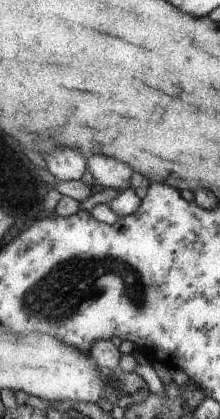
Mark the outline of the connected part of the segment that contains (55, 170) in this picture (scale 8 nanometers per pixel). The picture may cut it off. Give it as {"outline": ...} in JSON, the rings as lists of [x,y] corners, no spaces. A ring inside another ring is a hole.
{"outline":[[[70,148],[51,151],[44,159],[48,172],[58,181],[81,181],[88,171],[88,160]]]}

